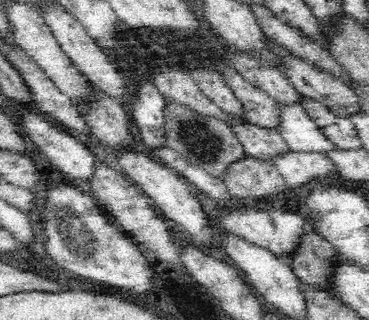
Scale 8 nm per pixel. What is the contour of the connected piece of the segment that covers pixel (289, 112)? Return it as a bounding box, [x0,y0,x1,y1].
[281,107,337,156]

